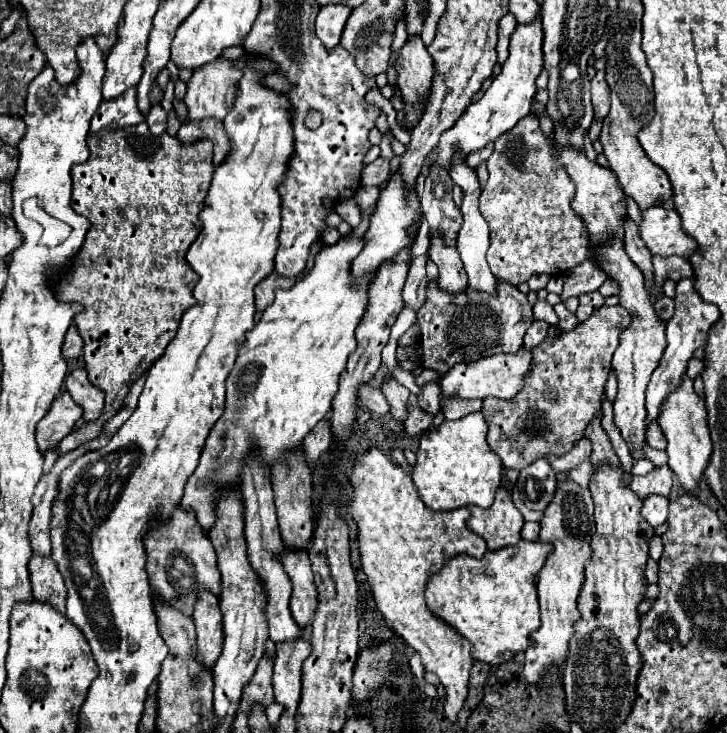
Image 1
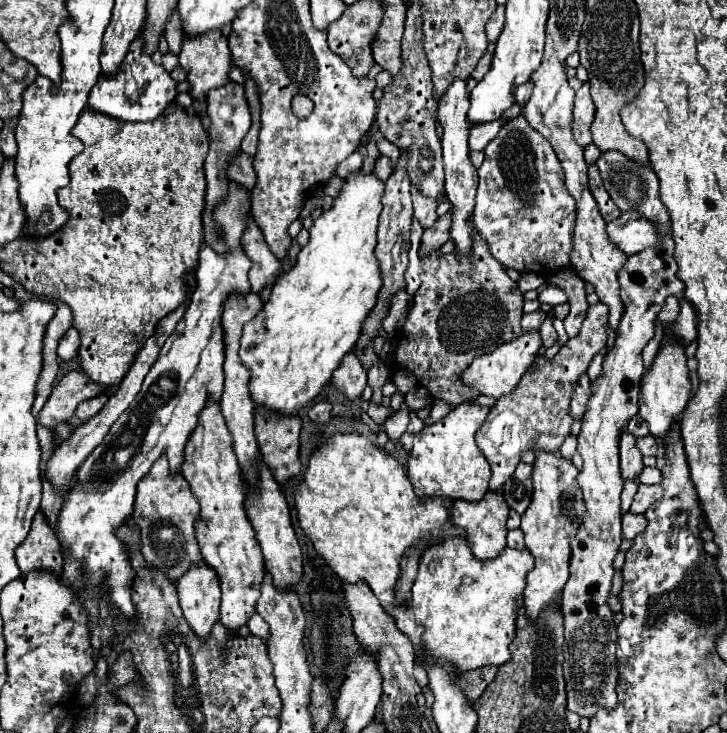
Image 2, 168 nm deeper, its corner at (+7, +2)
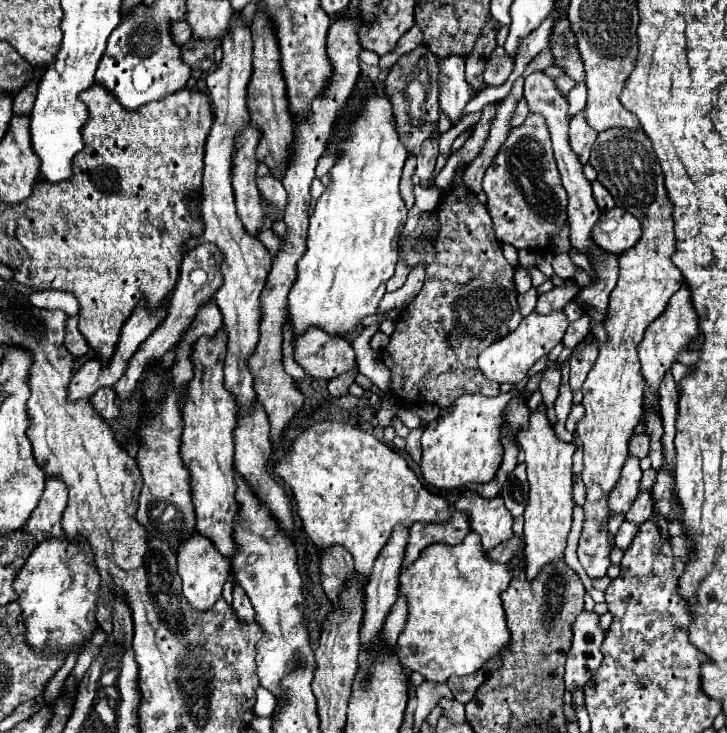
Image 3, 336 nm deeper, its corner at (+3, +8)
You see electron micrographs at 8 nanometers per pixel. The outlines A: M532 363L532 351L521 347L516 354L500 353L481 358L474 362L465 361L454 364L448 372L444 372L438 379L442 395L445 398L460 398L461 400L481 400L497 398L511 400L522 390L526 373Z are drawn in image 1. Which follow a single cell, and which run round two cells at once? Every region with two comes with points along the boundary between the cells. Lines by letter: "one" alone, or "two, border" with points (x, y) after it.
A: one

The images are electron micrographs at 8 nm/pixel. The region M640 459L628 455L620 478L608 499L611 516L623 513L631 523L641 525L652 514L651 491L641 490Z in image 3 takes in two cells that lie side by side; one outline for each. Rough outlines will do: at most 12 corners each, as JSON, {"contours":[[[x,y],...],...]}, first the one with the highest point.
{"contours":[[[628,455],[608,499],[611,516],[641,492],[640,459]],[[641,490],[625,520],[641,525],[652,512],[651,491]]]}

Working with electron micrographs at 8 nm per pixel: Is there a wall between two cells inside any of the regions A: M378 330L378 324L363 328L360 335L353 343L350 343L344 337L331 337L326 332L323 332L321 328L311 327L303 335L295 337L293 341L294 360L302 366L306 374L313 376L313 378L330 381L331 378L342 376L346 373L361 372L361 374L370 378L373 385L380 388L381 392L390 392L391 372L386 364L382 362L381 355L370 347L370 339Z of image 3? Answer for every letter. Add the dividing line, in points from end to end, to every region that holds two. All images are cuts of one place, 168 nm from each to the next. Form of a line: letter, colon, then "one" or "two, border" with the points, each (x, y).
A: two, border (352, 343), (351, 347), (355, 353), (358, 371)

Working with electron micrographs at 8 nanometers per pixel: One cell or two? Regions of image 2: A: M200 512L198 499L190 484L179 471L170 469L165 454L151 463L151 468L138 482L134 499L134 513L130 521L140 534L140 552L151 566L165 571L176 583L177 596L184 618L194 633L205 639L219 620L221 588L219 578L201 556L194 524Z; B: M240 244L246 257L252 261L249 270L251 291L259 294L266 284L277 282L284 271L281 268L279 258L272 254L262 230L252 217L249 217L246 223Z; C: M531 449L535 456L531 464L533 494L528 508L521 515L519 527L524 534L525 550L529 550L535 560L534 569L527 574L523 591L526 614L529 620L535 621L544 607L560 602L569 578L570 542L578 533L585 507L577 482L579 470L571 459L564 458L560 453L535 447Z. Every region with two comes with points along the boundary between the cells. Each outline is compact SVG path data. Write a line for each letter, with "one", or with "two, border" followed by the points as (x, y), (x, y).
A: two, border (203, 561), (193, 563), (175, 582)
B: one
C: one

